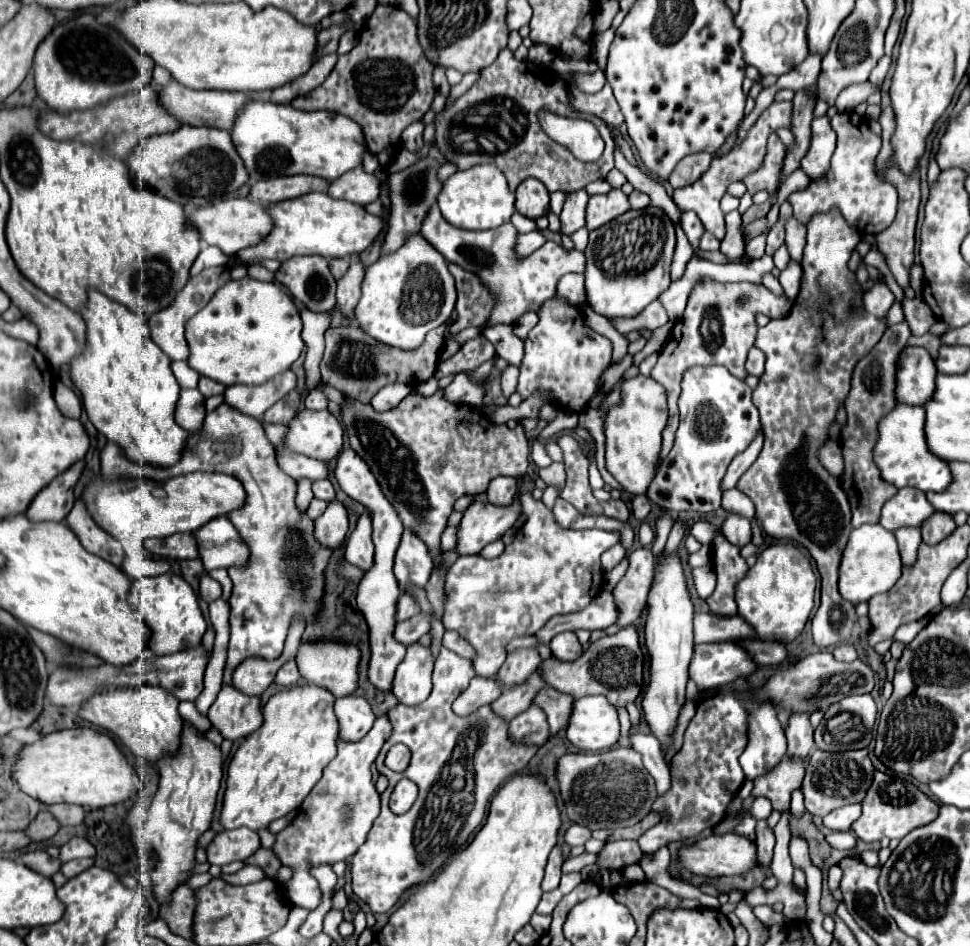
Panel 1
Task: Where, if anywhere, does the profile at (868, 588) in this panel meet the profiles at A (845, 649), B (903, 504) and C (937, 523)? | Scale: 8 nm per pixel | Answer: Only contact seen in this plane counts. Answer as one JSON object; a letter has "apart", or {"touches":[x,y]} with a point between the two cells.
{"A":"apart","B":{"touches":[886,528]},"C":"apart"}

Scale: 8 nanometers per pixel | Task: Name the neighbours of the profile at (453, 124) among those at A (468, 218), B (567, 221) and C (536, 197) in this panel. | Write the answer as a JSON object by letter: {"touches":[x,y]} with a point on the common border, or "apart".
{"A":{"touches":[497,167]},"B":{"touches":[575,190]},"C":{"touches":[538,180]}}

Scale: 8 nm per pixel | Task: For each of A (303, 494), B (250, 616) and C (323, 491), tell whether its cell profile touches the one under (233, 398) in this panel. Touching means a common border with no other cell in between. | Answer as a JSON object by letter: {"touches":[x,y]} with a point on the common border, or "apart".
{"A":"apart","B":{"touches":[241,412]},"C":"apart"}

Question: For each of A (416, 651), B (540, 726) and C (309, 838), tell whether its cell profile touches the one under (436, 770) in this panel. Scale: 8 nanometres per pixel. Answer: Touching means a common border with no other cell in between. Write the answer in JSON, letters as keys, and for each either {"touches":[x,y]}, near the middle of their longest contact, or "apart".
{"A":{"touches":[427,696]},"B":{"touches":[518,743]},"C":{"touches":[370,827]}}

